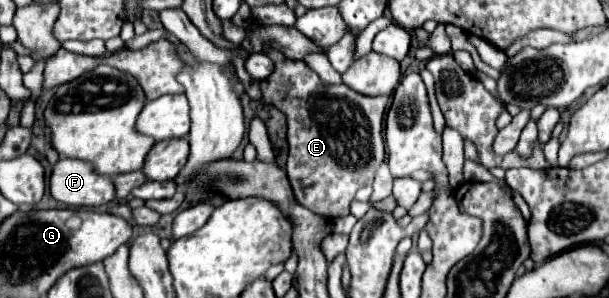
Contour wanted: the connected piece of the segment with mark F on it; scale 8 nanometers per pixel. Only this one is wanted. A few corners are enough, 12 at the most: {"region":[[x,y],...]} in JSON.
{"region":[[60,158],[50,194],[72,208],[116,200],[94,164]]}

